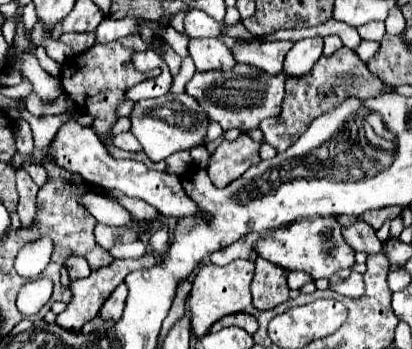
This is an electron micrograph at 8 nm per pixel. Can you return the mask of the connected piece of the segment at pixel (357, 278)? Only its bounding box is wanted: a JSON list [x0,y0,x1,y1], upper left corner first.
[331,272,365,298]

